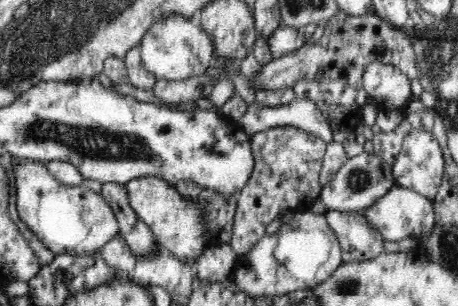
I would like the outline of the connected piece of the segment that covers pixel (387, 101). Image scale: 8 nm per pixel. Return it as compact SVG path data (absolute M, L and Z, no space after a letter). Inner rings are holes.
M379 60L367 62L361 80L368 95L365 105L374 104L377 113L399 111L403 118L407 115L406 109L413 99L411 79L398 66Z

